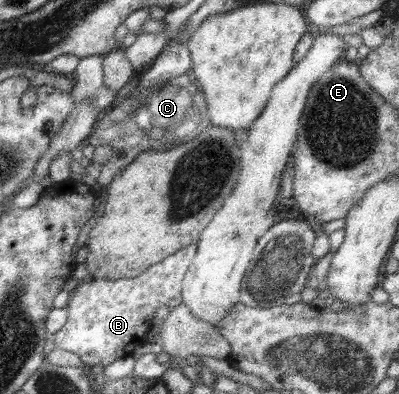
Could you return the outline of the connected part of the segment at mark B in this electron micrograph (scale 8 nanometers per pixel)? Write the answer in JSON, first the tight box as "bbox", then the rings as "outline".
{"bbox":[50,243,195,367],"outline":[[[190,243],[130,278],[80,280],[67,298],[66,323],[50,336],[54,348],[74,353],[85,367],[96,364],[105,367],[117,358],[130,356],[136,346],[147,343],[156,309],[160,306],[170,309],[181,303],[182,279],[195,249],[195,244]]]}

